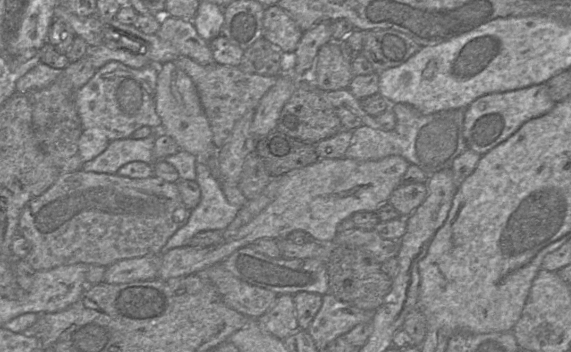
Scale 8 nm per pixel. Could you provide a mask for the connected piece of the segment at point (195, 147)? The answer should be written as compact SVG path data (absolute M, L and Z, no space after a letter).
M173 62L158 66L155 91L155 109L162 122L161 132L172 137L181 151L193 154L198 160L216 154L212 130L203 110L196 86L192 79Z

